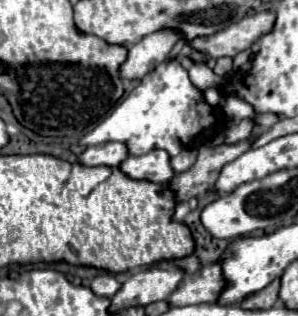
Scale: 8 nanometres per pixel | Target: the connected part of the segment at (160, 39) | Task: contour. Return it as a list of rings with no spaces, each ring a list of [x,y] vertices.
[[[157,31],[155,35],[143,37],[139,43],[129,47],[127,59],[119,67],[121,79],[141,79],[149,71],[153,71],[157,65],[161,65],[173,45],[179,41],[177,31]]]

